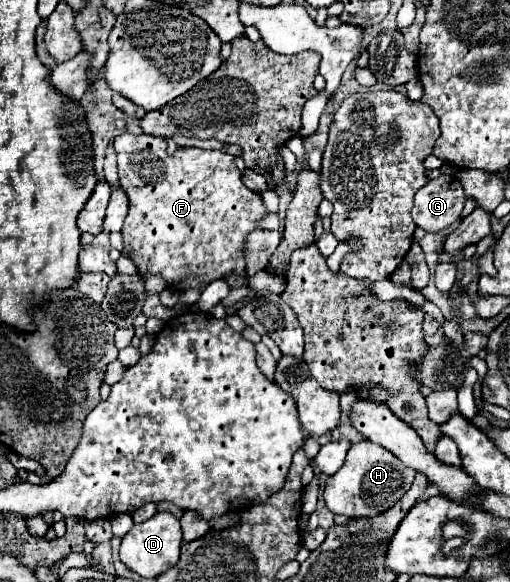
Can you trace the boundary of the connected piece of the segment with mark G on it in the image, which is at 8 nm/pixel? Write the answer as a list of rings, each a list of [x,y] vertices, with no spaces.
[[[439,176],[415,194],[413,220],[425,232],[441,232],[451,228],[465,206],[461,184],[455,176]]]

